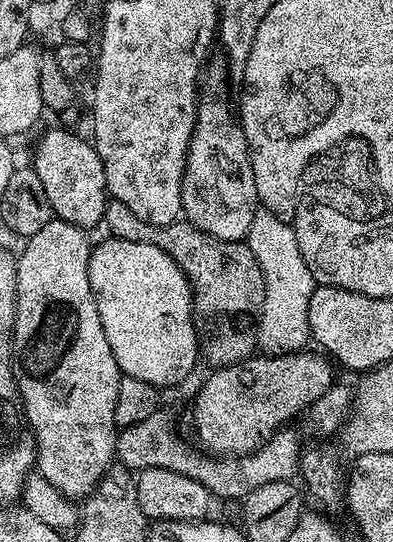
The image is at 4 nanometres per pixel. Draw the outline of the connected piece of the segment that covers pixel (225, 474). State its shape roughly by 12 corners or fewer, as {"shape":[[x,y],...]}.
{"shape":[[158,409],[117,434],[133,473],[170,469],[240,501],[297,474],[300,435],[273,431],[235,457],[188,451]]}

